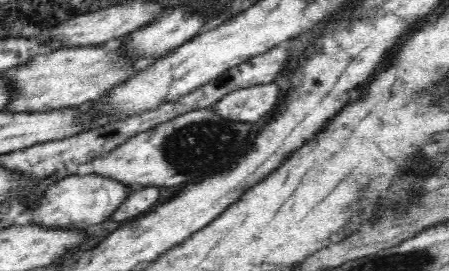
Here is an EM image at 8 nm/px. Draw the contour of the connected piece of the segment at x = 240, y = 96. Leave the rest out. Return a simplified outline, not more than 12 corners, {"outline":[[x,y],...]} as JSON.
{"outline":[[275,82],[237,89],[214,110],[226,120],[256,123],[281,101]]}

